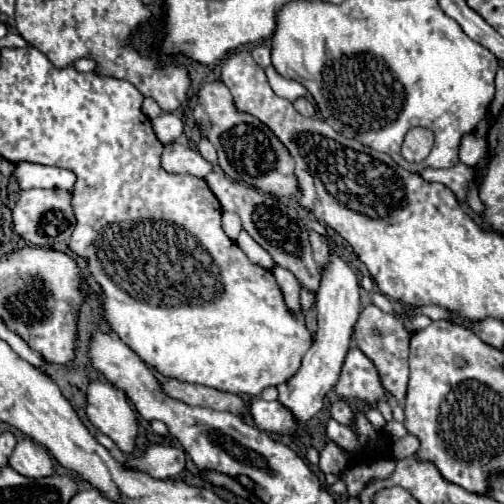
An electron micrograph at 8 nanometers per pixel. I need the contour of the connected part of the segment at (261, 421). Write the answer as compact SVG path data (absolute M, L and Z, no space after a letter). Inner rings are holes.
M255 397L249 401L249 413L261 431L285 435L297 429L291 411L285 409L279 401L265 401L261 397Z

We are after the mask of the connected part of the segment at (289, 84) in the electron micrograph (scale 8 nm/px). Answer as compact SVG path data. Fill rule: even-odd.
M271 65L265 69L265 73L267 73L267 79L269 79L271 89L273 89L279 97L289 99L289 101L295 101L295 99L299 99L299 97L307 97L307 89L305 89L301 83L281 77Z

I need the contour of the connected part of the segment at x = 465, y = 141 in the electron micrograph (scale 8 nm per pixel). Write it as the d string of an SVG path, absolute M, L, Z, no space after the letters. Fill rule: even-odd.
M473 133L463 135L461 147L459 147L459 161L461 161L461 163L473 167L473 165L477 165L485 155L487 155L487 141L485 141L485 139L477 139Z

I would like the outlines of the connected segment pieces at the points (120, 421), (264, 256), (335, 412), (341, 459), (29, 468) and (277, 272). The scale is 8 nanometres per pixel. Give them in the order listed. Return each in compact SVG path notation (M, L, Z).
M91 381L87 387L87 407L85 407L87 419L107 437L115 441L115 445L123 453L131 453L135 447L135 437L137 437L137 417L127 403L127 399L111 385L111 383L101 383L101 381Z
M241 231L239 239L237 239L237 245L243 249L243 253L245 253L255 265L261 265L261 267L265 267L265 269L271 269L271 267L275 265L273 259L269 257L269 253L267 253L265 249L261 249L261 245L257 245L257 241L253 241L253 239L249 237L249 233Z
M345 401L331 403L331 417L343 425L351 425L353 421L353 409Z
M329 441L325 445L325 449L319 453L319 469L327 475L327 473L333 473L333 475L341 475L345 469L349 467L349 461L347 457L343 455L343 451L333 443Z
M25 437L21 439L11 457L9 457L9 465L25 475L25 477L47 477L47 475L53 475L53 463L51 463L51 457L47 453L47 449L39 443L35 443L33 439Z
M273 267L271 273L275 275L275 281L285 297L285 305L289 307L289 311L293 313L299 313L301 311L301 305L299 305L299 291L301 291L301 285L299 281L293 277L293 273L289 273L287 269L283 267Z

